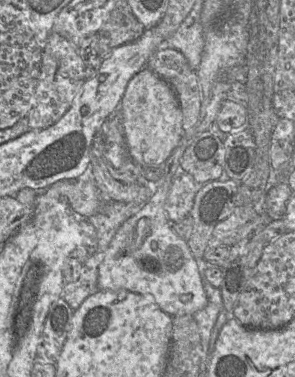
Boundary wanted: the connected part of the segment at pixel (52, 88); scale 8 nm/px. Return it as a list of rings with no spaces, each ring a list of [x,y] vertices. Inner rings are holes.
[[[52,32],[43,45],[40,74],[27,116],[30,129],[41,130],[58,122],[70,109],[86,80],[85,62],[78,49],[67,38]]]

